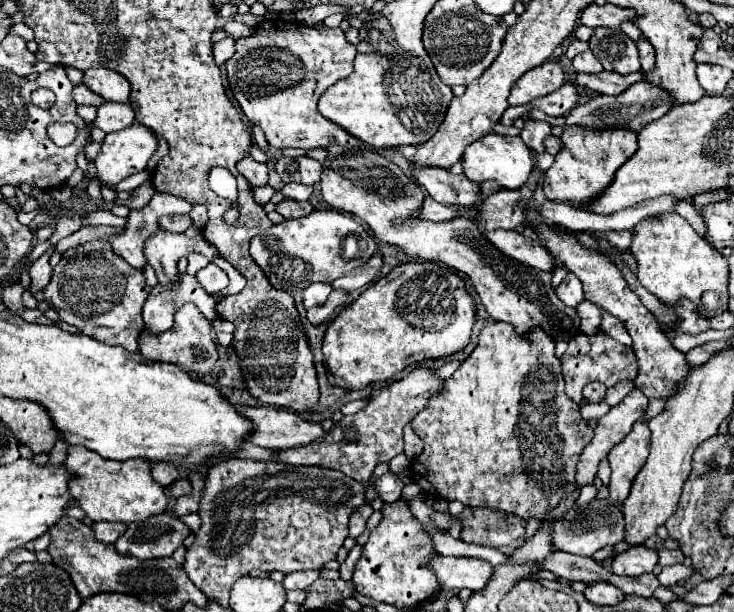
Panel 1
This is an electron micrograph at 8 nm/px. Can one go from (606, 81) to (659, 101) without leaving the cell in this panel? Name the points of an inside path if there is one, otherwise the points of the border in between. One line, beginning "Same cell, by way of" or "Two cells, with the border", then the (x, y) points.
Two cells, with the border (595, 94), (617, 96), (617, 94), (621, 94), (621, 92), (627, 90), (627, 88), (635, 84), (635, 82), (641, 82), (641, 80), (644, 79)

